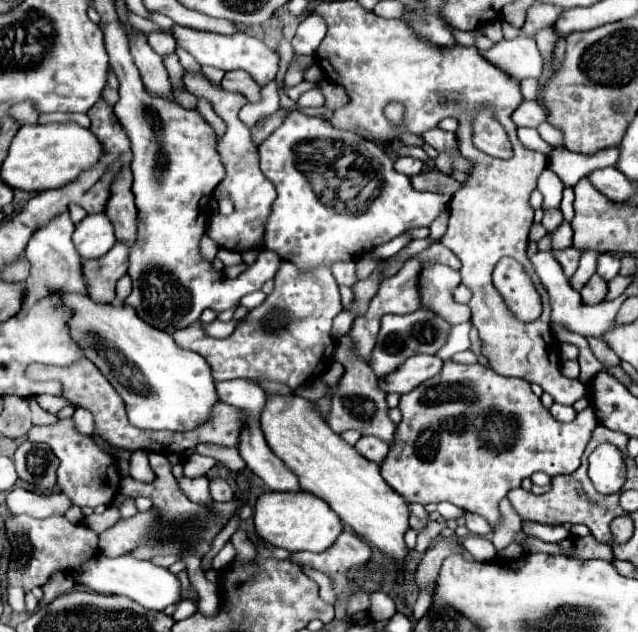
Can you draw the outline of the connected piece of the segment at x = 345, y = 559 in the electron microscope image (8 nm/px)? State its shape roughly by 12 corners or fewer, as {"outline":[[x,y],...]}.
{"outline":[[349,528],[327,552],[291,554],[335,580],[339,598],[353,592],[345,572],[371,558],[371,546]]}

